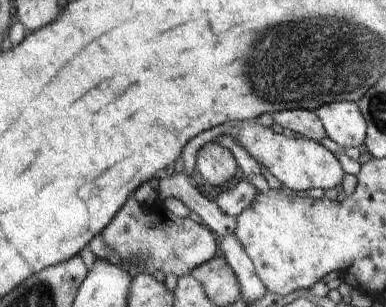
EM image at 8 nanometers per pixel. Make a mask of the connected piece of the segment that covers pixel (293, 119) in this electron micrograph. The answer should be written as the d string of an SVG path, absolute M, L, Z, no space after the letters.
M288 109L270 114L272 120L283 128L290 128L297 136L306 137L320 143L328 137L322 123L314 111L308 109Z

